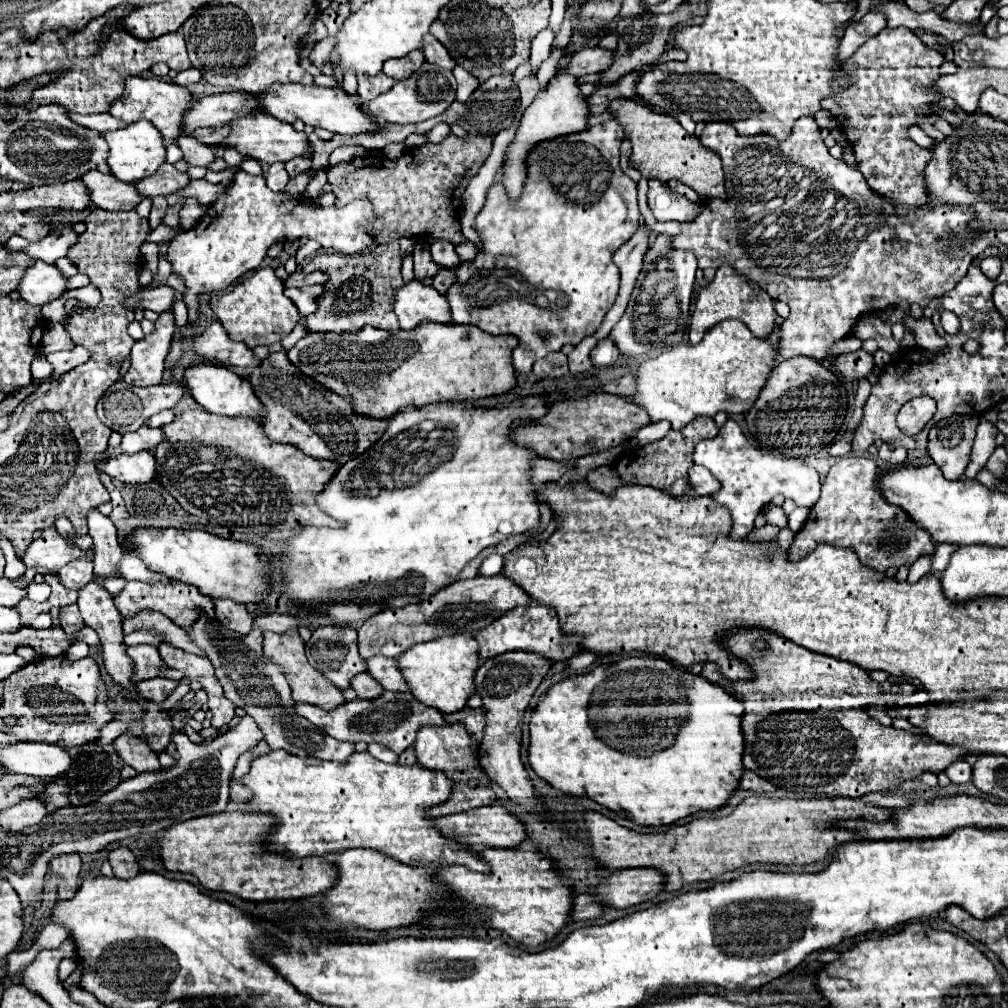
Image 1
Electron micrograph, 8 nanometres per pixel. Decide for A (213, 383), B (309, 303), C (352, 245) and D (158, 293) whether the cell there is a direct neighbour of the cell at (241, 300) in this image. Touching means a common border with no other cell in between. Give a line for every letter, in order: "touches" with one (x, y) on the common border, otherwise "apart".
A: apart
B: touches (291, 301)
C: touches (219, 291)
D: apart

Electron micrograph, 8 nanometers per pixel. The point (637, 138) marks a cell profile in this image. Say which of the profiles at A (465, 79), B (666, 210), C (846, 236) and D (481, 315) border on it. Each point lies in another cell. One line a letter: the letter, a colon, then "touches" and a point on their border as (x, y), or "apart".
A: apart
B: touches (658, 180)
C: touches (722, 170)
D: touches (620, 126)

